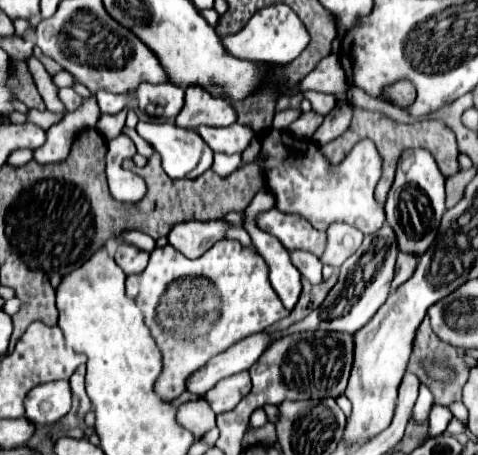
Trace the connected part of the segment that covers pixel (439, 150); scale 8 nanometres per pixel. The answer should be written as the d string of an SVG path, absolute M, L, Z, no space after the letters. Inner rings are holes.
M353 107L353 119L351 119L351 125L347 127L347 131L341 137L333 139L329 145L323 145L321 153L323 153L325 159L329 159L331 165L339 165L349 155L349 151L353 149L353 145L357 143L357 139L359 141L361 139L371 139L375 143L379 155L385 161L385 175L381 179L381 185L379 185L377 193L375 193L375 199L377 199L379 205L383 205L385 199L387 199L387 193L389 193L389 189L393 185L393 179L395 179L397 161L399 161L399 157L401 157L401 153L405 149L417 149L417 147L427 149L435 157L435 161L437 161L439 171L443 173L443 177L451 177L451 175L455 175L459 171L459 159L457 159L459 157L459 147L457 147L455 133L443 121L437 121L437 119L429 119L429 121L419 121L419 123L409 123L407 125L407 123L393 121L385 113L365 111L361 107Z

